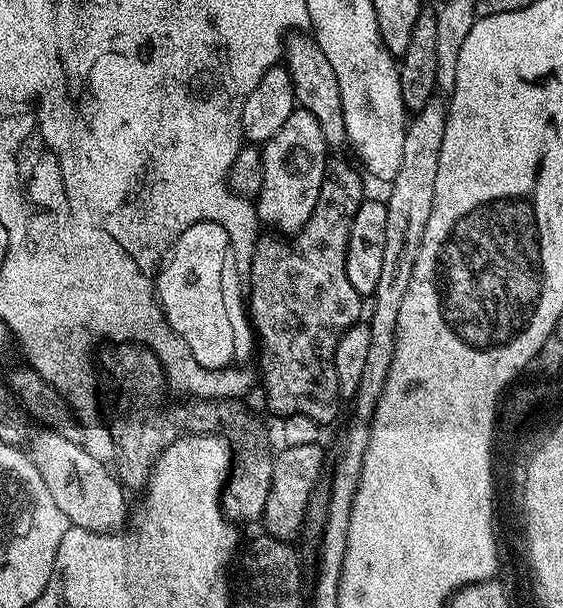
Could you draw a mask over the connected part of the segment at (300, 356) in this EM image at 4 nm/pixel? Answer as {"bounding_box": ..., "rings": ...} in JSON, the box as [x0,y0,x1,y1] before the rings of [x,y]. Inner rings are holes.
{"bounding_box":[248,159,364,426],"rings":[[[331,159],[326,169],[326,177],[322,179],[320,186],[320,198],[316,198],[316,210],[312,210],[308,222],[289,242],[274,234],[263,235],[254,246],[253,256],[248,260],[248,319],[256,336],[262,339],[260,388],[262,384],[263,390],[266,391],[266,404],[278,418],[305,414],[318,425],[326,426],[338,416],[340,397],[334,369],[336,342],[340,342],[344,330],[359,323],[361,316],[358,315],[361,314],[364,304],[363,297],[359,296],[356,290],[352,290],[352,282],[348,282],[346,273],[348,234],[352,218],[364,199],[363,177],[359,169],[354,168],[349,168],[342,160]]]}

